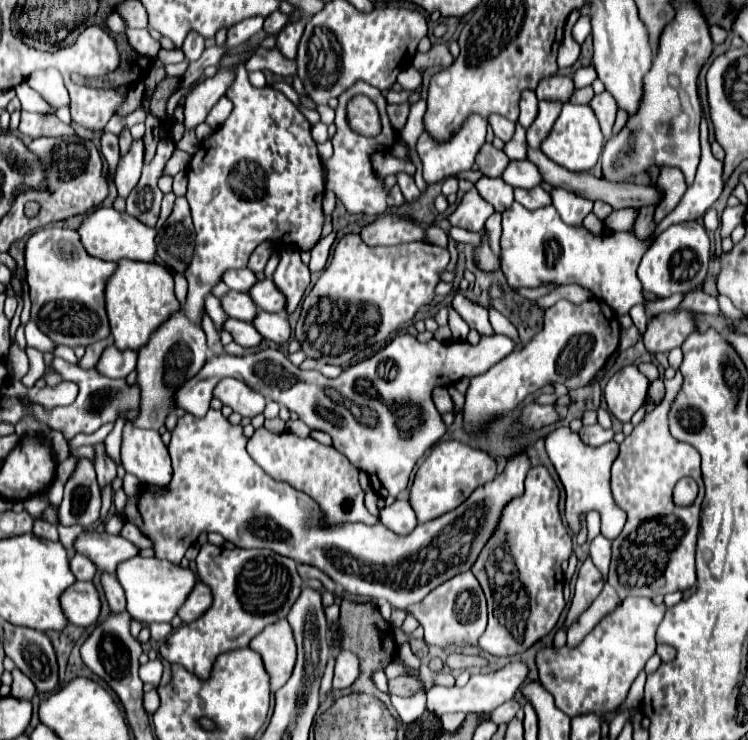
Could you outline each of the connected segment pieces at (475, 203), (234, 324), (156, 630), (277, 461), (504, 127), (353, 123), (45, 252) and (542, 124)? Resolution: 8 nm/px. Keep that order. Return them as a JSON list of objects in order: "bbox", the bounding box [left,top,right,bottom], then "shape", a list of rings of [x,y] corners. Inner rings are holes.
[{"bbox":[449,188,495,232],"shape":[[[473,188],[469,190],[459,206],[449,214],[449,224],[451,226],[459,226],[459,228],[465,228],[469,232],[481,232],[485,228],[485,220],[493,214],[495,210],[491,208],[491,204],[487,204],[479,192]]]},{"bbox":[223,318,263,348],"shape":[[[227,318],[223,322],[223,330],[227,330],[233,340],[237,344],[241,344],[243,348],[253,348],[253,346],[259,346],[263,336],[259,336],[259,332],[255,332],[255,328],[251,328],[249,322],[243,322],[243,320],[235,320],[235,318]]]},{"bbox":[149,624,171,642],"shape":[[[151,624],[149,630],[151,630],[151,638],[159,642],[159,640],[165,640],[169,636],[171,624]]]},{"bbox":[247,428,379,526],"shape":[[[257,428],[247,444],[249,456],[275,480],[287,482],[299,492],[311,496],[329,526],[339,526],[347,522],[377,524],[379,518],[371,516],[363,504],[365,492],[359,486],[359,470],[349,464],[349,460],[337,452],[333,446],[323,446],[313,438],[299,438],[293,432],[269,432],[267,428]]]},{"bbox":[487,114,515,142],"shape":[[[491,114],[487,120],[489,120],[489,124],[491,124],[491,128],[493,128],[497,138],[501,138],[503,142],[509,142],[513,138],[515,124],[511,120],[507,120],[507,118],[499,116],[499,114]]]},{"bbox":[347,96,381,136],"shape":[[[353,96],[347,104],[349,128],[361,136],[377,136],[381,132],[381,118],[375,102],[367,96]]]},{"bbox":[25,228,115,348],"shape":[[[41,228],[37,230],[25,244],[25,270],[27,270],[27,282],[31,288],[31,320],[37,324],[37,328],[47,334],[55,344],[65,344],[69,348],[75,346],[89,346],[97,340],[103,340],[109,336],[109,324],[105,314],[105,300],[103,300],[103,288],[107,282],[107,276],[115,272],[115,262],[105,262],[99,258],[93,258],[85,252],[83,244],[79,244],[79,234],[75,230],[65,228]],[[57,244],[65,244],[63,248],[55,248]]]},{"bbox":[527,100,561,148],"shape":[[[555,100],[539,102],[539,114],[535,122],[527,128],[527,144],[531,144],[531,148],[539,148],[539,144],[543,142],[543,136],[547,136],[547,132],[553,128],[559,116],[559,110],[561,110],[561,102],[555,102]]]}]

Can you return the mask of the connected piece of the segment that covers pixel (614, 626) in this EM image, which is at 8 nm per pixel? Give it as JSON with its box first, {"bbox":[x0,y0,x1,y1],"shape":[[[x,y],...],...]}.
{"bbox":[535,598,665,718],"shape":[[[627,598],[623,600],[613,612],[609,612],[575,648],[563,646],[563,648],[555,648],[555,646],[545,646],[539,648],[535,654],[535,664],[539,670],[539,680],[541,684],[553,694],[555,698],[555,706],[565,712],[567,716],[575,718],[581,714],[603,714],[603,718],[611,712],[615,712],[627,698],[627,692],[631,688],[631,684],[635,682],[635,678],[639,676],[639,672],[645,668],[645,662],[655,654],[657,642],[655,642],[655,632],[659,622],[665,616],[665,604],[653,604],[649,598]]]}

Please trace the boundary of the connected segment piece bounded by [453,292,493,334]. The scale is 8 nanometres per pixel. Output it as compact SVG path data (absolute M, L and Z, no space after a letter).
M459 292L453 296L453 308L469 324L469 328L475 328L479 334L491 334L493 332L493 328L489 324L489 312L487 312L487 308L479 306L477 302L465 298Z

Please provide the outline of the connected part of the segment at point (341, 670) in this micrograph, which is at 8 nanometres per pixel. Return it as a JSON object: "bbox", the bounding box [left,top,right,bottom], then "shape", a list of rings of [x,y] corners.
{"bbox":[333,652,359,690],"shape":[[[341,652],[335,660],[335,676],[333,676],[333,690],[347,688],[359,676],[359,660],[351,652]]]}

